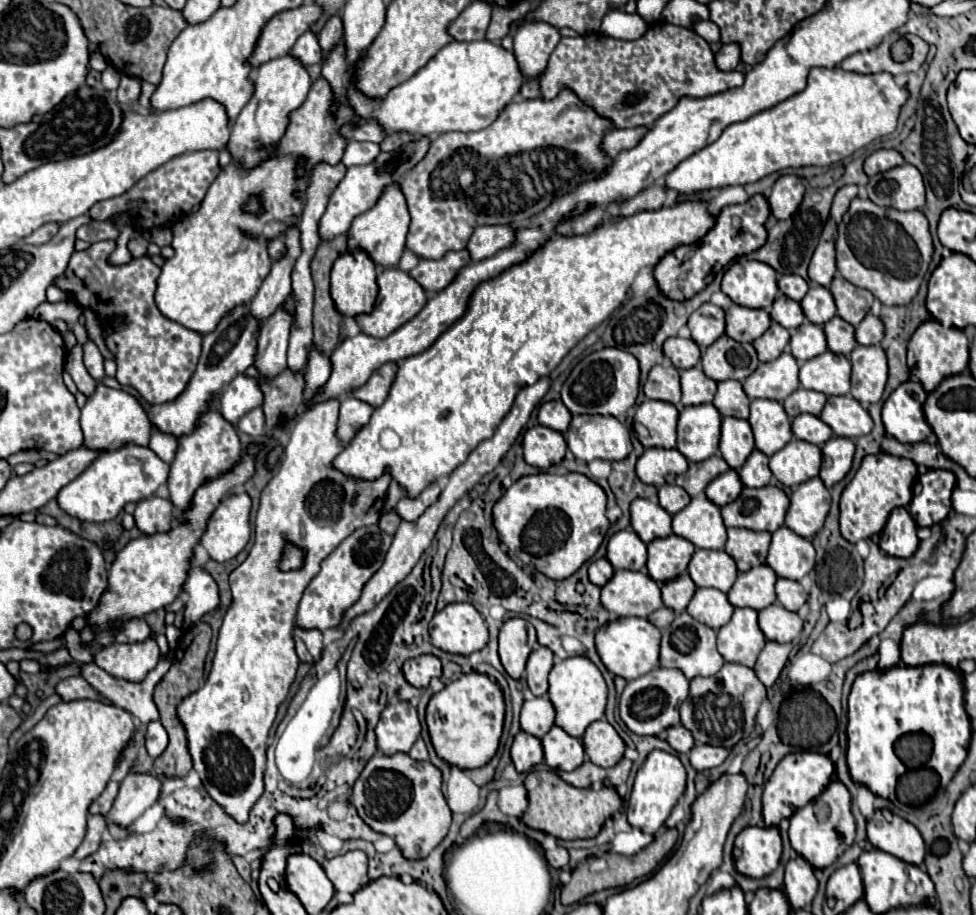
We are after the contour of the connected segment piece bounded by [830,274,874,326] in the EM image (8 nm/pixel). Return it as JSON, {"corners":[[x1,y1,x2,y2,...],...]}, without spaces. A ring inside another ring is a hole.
{"corners":[[840,274,834,276,830,292,834,294,834,300,838,306,838,316,844,318,846,322,850,322,852,326,858,326,862,322,862,318,868,314,868,310,874,302,872,292,850,284,848,280,840,278]]}

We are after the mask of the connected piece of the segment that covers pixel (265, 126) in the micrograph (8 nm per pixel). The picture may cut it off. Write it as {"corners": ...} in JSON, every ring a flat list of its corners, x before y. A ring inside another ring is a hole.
{"corners":[[292,54,274,58,272,62,262,64,254,72,254,94,252,100,244,106,240,116,236,118,228,142,228,150,234,160,238,160,244,168,252,168,260,164,262,158,270,154,270,148,284,136,288,126,288,114,296,110,308,94,310,88,310,76,306,72,306,66,300,62,300,58,292,58]]}

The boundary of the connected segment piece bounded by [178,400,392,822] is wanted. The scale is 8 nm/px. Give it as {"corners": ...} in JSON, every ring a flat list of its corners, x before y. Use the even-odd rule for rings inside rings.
{"corners":[[328,400,324,404,310,406,296,418,296,424,292,426,292,436,284,448,284,456,280,460,278,472,272,476,272,480,266,484,266,488,260,494,260,508,256,514,256,542,248,552,246,560,230,572,232,604,224,616,224,622,218,634,216,656,212,660,210,676,198,692,182,700,182,704,178,706,178,716,186,726,192,764,200,772,204,788,238,822,248,820,248,812,252,804,264,792,262,772,266,762,268,730,276,718,278,704,284,702,288,694,288,688,294,680,294,674,300,662,294,652,292,626,294,626,302,592,306,590,308,582,318,574,320,562,348,534,352,534,356,528,378,524,380,520,378,508,382,514,386,490,392,480,388,478,388,474,384,474,384,478,376,478,376,482,356,482,356,478,348,478,344,472,332,466,332,460,336,458,336,454,344,450,344,444,336,436,338,406,340,406,338,400],[286,544,292,544,304,550,304,566,300,566,300,570,280,570,280,558,286,550],[234,738,250,754,248,770,240,770,244,766,236,764]]}

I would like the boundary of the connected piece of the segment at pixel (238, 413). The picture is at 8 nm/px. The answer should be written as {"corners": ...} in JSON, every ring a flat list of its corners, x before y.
{"corners":[[238,374,222,392,220,412,222,416,236,424,246,412,264,404,264,394,260,386,256,386,256,378]]}

